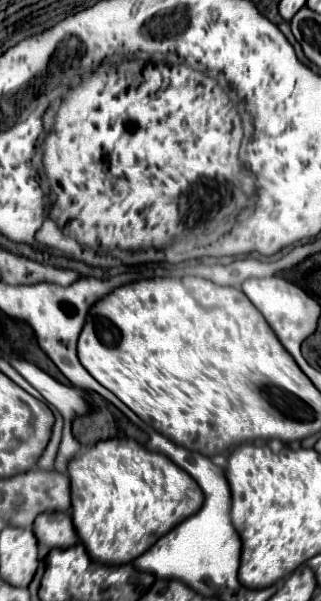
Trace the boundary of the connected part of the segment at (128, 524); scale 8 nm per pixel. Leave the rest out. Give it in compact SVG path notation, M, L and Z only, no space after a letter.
M130 437L90 445L68 463L72 521L90 559L108 565L134 561L158 537L202 507L198 483L166 455L147 450Z

